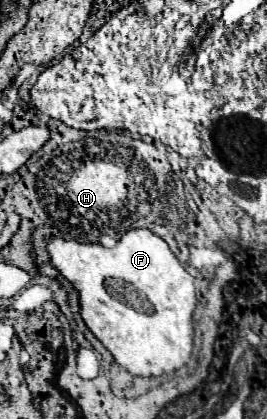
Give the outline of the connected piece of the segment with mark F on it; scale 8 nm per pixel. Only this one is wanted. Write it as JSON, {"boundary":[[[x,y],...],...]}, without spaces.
{"boundary":[[[132,229],[112,249],[102,247],[98,243],[84,245],[76,241],[50,237],[48,253],[52,265],[78,289],[84,323],[112,353],[114,361],[122,365],[128,373],[138,377],[172,375],[190,361],[194,349],[192,315],[196,309],[194,277],[174,257],[168,243],[162,237],[154,235],[148,229]]]}

